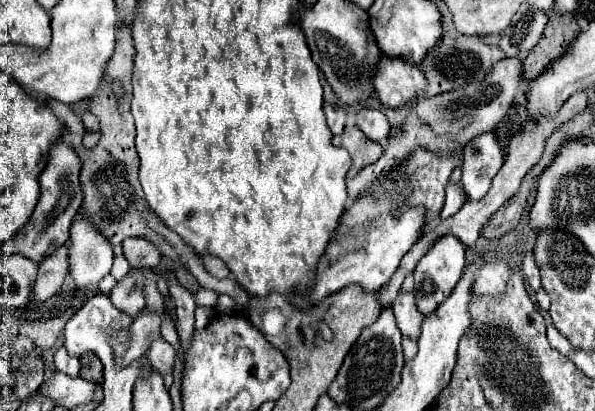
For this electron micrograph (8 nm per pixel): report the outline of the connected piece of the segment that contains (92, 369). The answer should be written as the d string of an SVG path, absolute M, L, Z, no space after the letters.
M85 355L81 357L81 377L93 383L101 383L103 379L103 365L101 361L85 361Z

